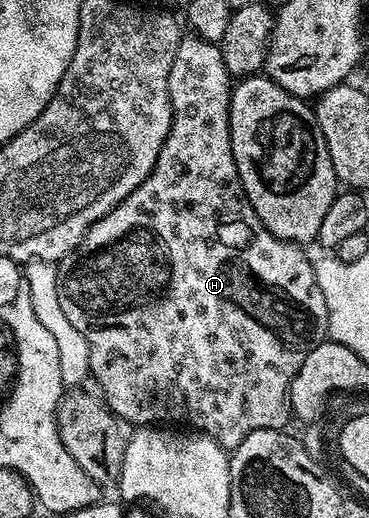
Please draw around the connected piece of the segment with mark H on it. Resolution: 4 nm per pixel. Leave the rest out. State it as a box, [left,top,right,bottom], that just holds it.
[56,35,328,451]

